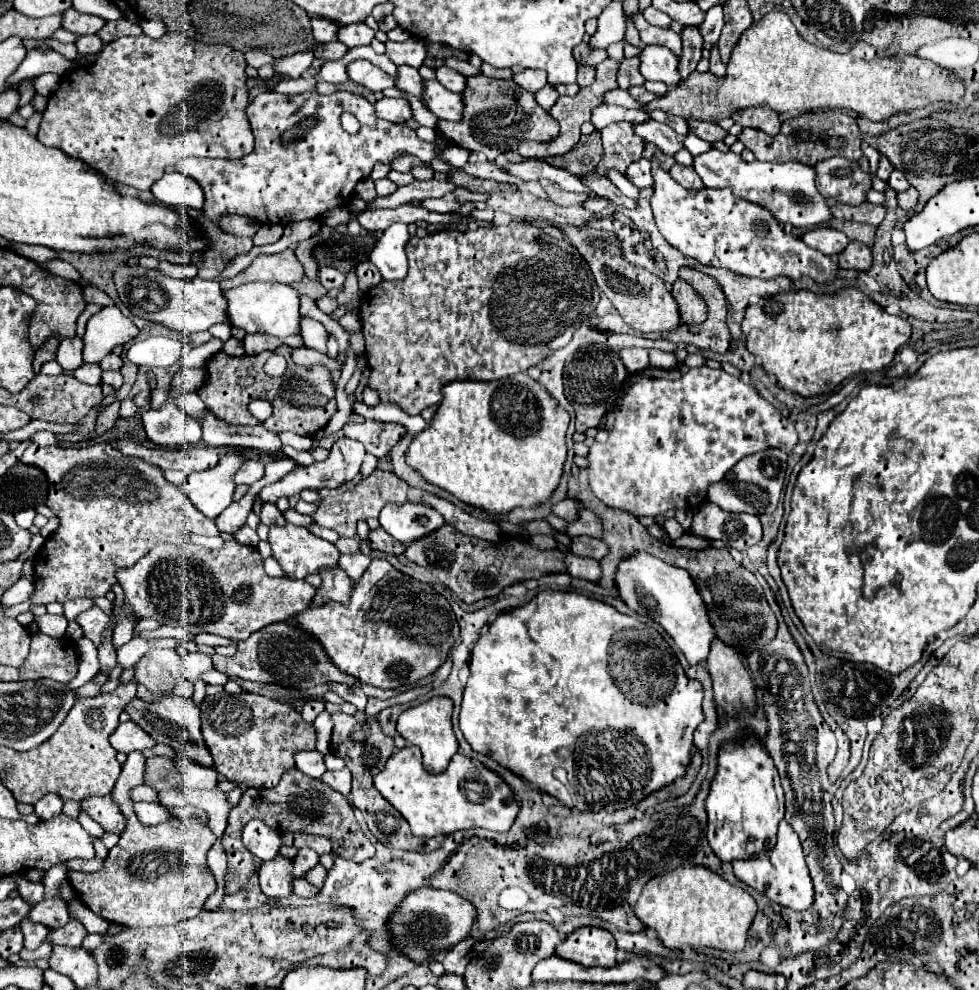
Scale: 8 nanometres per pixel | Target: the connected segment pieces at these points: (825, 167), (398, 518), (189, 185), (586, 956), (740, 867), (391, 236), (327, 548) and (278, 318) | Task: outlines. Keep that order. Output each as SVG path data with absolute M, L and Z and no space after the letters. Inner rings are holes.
M827 158L813 166L817 172L817 188L829 202L863 204L865 192L871 188L871 178L857 162L843 158Z
M409 500L403 504L385 504L379 514L379 522L395 540L405 546L445 524L443 516L435 508Z
M171 172L163 174L161 180L157 180L151 186L151 192L157 200L171 204L171 206L181 206L181 208L195 208L201 210L205 202L203 188L183 172Z
M597 926L577 928L557 946L557 956L583 966L615 966L615 952L617 946L611 932Z
M787 820L779 822L777 844L773 848L763 850L757 856L751 856L747 860L733 860L731 864L733 864L735 876L741 882L757 888L759 892L765 892L769 898L773 898L773 902L781 906L801 912L801 910L807 910L813 902L813 884L811 884L811 876L801 852L801 842L799 842L797 832L791 828Z
M407 224L389 226L377 240L369 260L379 268L383 280L403 280L407 276L405 244L409 240Z
M291 522L283 524L283 526L273 526L269 528L269 544L271 544L271 550L273 550L273 558L283 566L285 574L289 578L305 578L307 574L311 572L319 572L321 566L337 566L337 560L339 560L339 550L327 542L327 540L321 540L317 536L313 536L307 528L303 526L295 526Z
M251 282L225 292L229 322L247 332L265 332L277 338L301 336L299 330L299 292L287 284L273 282Z

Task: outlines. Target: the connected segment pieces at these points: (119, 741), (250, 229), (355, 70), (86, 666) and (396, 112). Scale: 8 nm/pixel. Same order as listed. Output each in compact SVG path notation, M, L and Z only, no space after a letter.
M131 720L125 724L119 724L119 728L109 736L109 742L117 752L125 752L125 754L155 746L155 740Z
M221 216L217 220L217 226L225 234L233 234L233 236L241 236L241 238L245 238L245 236L253 238L257 234L257 230L261 228L259 222L255 222L247 216Z
M353 60L347 64L347 74L353 82L367 86L371 92L381 92L395 86L395 80L381 68L373 66L369 60Z
M81 638L77 642L77 652L79 652L79 672L77 676L69 682L71 688L79 688L85 682L89 682L97 672L99 672L99 662L97 662L97 648L89 644L89 640Z
M381 98L375 102L377 116L389 122L405 122L411 118L411 108L409 102L403 98Z

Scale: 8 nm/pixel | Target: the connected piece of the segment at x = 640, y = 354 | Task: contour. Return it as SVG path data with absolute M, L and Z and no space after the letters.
M623 348L619 352L625 368L633 374L633 372L641 372L649 366L649 358L647 358L647 350L645 348Z

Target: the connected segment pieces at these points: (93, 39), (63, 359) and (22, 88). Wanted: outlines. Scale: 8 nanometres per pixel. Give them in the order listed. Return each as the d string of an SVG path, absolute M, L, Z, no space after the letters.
M91 34L91 36L79 36L75 40L75 46L81 56L87 56L87 54L97 54L103 48L103 42L99 40L97 34Z
M71 336L71 338L61 340L55 360L67 372L73 372L75 368L79 368L83 364L83 340L79 336Z
M25 80L18 85L20 93L19 108L29 104L33 96L36 94L32 83L33 80Z

